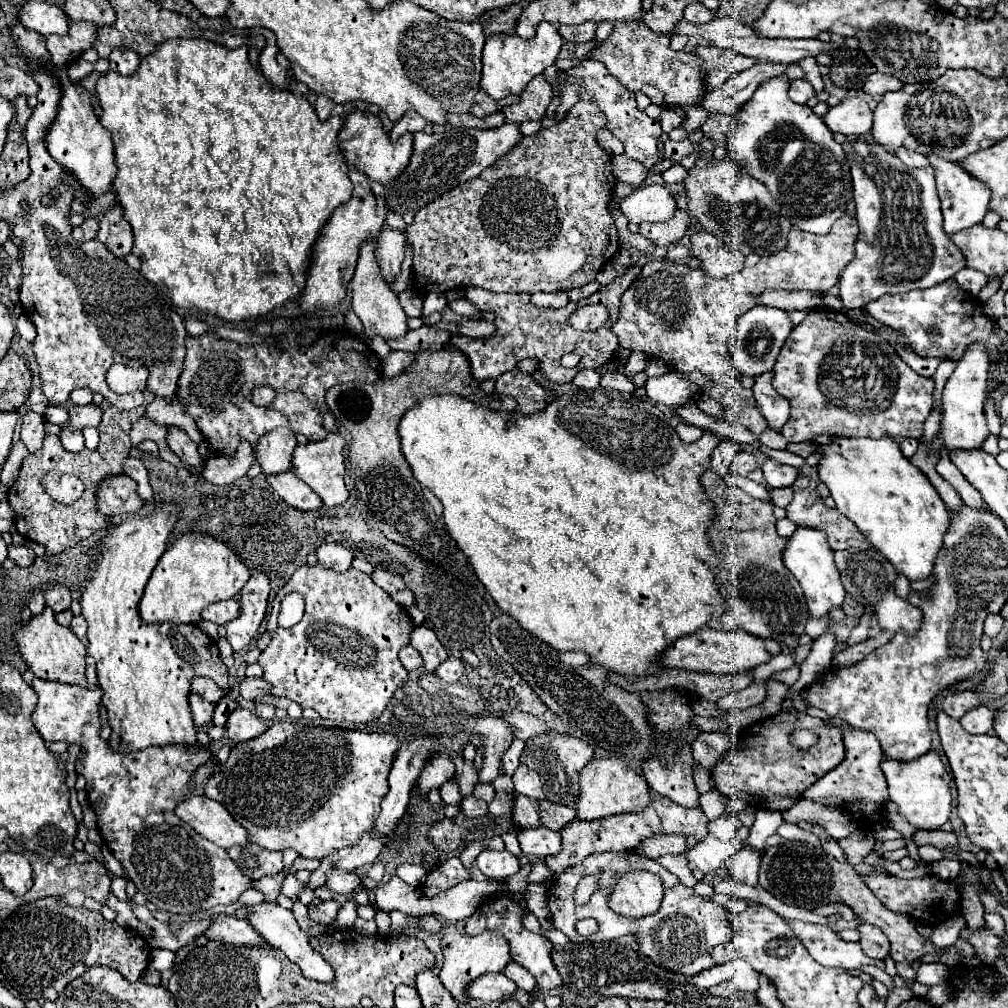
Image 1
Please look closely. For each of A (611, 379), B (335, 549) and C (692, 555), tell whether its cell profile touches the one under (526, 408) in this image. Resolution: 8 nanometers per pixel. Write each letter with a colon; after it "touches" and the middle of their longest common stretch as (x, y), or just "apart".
A: apart
B: apart
C: touches (535, 412)

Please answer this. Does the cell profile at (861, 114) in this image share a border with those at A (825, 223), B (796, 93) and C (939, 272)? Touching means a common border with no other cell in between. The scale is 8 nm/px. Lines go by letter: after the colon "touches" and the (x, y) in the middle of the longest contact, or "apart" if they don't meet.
A: touches (827, 126)
B: apart
C: touches (859, 135)

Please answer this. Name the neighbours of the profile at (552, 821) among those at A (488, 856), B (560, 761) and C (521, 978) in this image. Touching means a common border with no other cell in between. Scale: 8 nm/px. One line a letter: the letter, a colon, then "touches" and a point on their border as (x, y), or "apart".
A: apart
B: touches (559, 804)
C: apart

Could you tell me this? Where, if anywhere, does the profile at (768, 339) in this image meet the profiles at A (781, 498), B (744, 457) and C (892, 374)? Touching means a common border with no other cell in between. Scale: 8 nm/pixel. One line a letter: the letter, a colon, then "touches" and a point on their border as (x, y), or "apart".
A: apart
B: apart
C: touches (781, 347)

